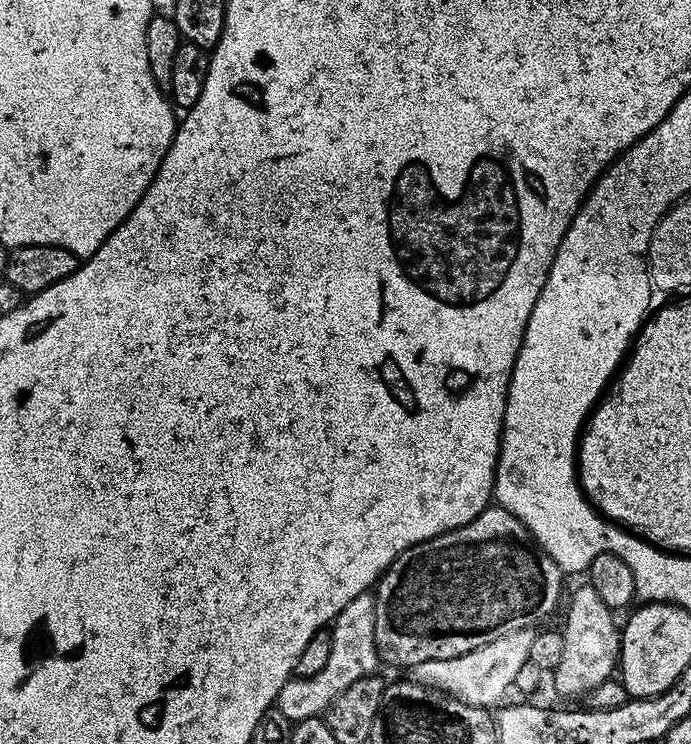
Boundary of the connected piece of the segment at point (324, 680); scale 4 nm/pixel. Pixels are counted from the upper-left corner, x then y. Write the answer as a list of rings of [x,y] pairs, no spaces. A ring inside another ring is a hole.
[[[371,591],[363,592],[358,598],[346,606],[332,621],[330,631],[332,641],[330,642],[330,659],[326,661],[326,667],[318,670],[318,674],[313,676],[302,676],[289,680],[286,686],[278,694],[274,707],[282,710],[286,718],[293,722],[323,717],[328,707],[342,694],[342,690],[347,690],[349,686],[354,686],[362,678],[373,675],[377,671],[376,667],[381,667],[380,655],[376,652],[374,642],[374,610],[376,609],[376,597]]]

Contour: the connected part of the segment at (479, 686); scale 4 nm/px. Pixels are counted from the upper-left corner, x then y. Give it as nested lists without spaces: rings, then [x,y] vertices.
[[[530,628],[514,630],[510,634],[502,634],[502,638],[494,638],[494,642],[486,642],[486,646],[478,650],[470,650],[470,654],[416,664],[410,669],[410,676],[411,679],[439,688],[462,702],[491,709],[505,699],[503,696],[508,691],[513,691],[518,670],[529,660],[530,646],[535,636],[536,632]]]

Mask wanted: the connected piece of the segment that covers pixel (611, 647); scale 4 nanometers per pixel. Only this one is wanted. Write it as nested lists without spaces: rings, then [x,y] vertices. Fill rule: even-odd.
[[[584,582],[568,600],[568,613],[564,616],[565,645],[562,660],[551,673],[552,684],[564,696],[580,696],[592,693],[597,686],[606,682],[617,671],[620,658],[620,628],[613,609],[598,598],[598,590]]]

